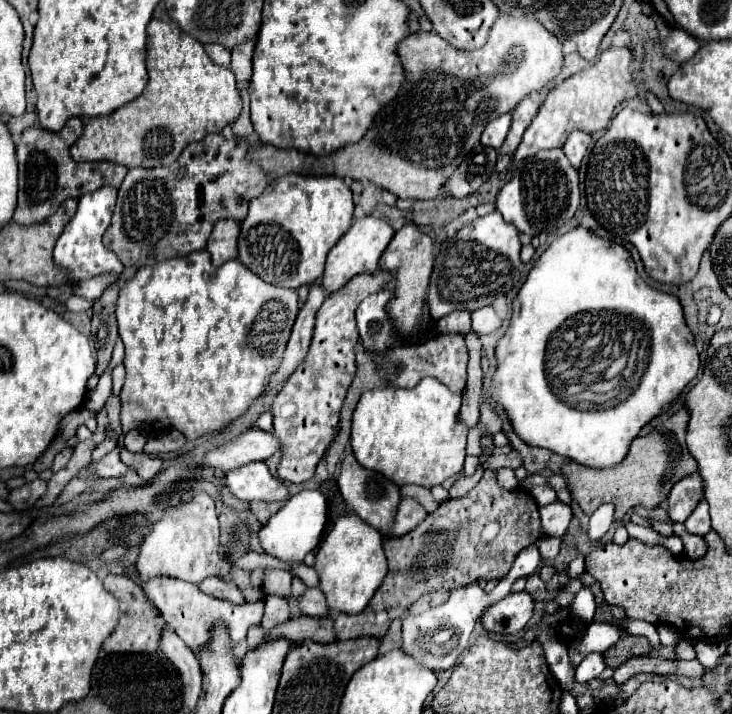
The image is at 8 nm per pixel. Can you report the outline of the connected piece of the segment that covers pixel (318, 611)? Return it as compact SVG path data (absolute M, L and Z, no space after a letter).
M317 587L305 591L305 595L299 599L299 607L301 607L303 615L311 615L311 617L327 617L329 615L325 595Z

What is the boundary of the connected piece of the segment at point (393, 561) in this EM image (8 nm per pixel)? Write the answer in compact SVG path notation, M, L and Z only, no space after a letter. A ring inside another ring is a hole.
M487 469L481 481L459 499L447 499L437 511L403 537L385 539L383 549L389 563L389 573L383 585L377 589L367 609L359 615L341 613L335 617L337 641L355 637L383 637L391 621L403 617L407 609L425 593L445 587L455 589L479 579L501 579L509 573L517 553L527 545L541 539L541 521L537 503L523 489L501 489L495 481L495 471ZM489 521L499 523L499 533L491 541L483 541L481 533ZM441 547L449 547L445 559L441 559ZM377 609L385 615L377 615Z

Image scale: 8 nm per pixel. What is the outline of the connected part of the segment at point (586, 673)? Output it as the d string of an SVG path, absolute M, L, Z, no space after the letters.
M591 653L591 655L587 655L587 657L579 663L579 667L575 669L575 681L577 681L577 683L587 683L589 679L599 677L603 669L605 669L605 663L603 663L601 653Z

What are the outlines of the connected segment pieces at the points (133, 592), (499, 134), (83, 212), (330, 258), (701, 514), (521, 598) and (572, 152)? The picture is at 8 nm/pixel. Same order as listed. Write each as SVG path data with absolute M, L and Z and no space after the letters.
M109 573L103 579L105 589L109 589L121 603L121 617L119 617L119 625L117 629L107 637L107 641L103 643L105 653L147 653L153 655L159 651L159 641L161 641L161 633L163 633L163 617L161 613L157 613L157 607L145 597L143 589L133 583L127 575L113 575Z
M511 113L495 117L485 127L485 131L481 135L481 143L491 145L491 147L501 147L509 131L509 125L511 125Z
M105 185L105 187L101 187L101 189L93 191L93 193L85 193L83 197L79 197L77 213L67 223L67 227L61 233L61 237L59 237L57 245L55 245L55 251L53 251L55 263L69 269L69 281L77 283L77 281L107 275L107 273L119 275L123 271L123 265L117 259L117 255L113 251L107 251L103 241L101 241L105 229L111 223L115 201L117 201L117 189L113 189L111 185Z
M365 215L363 219L355 219L351 229L337 241L337 245L329 251L327 255L327 265L325 265L325 275L323 275L323 287L333 293L341 289L351 277L361 275L361 273L373 273L379 267L381 253L387 249L389 241L393 239L395 231L389 225L389 219L385 217L375 217L375 215Z
M701 499L695 507L695 511L689 515L689 519L685 521L685 529L691 535L699 535L705 537L711 531L711 521L709 521L709 513L707 513L707 501Z
M527 591L509 593L499 603L485 609L481 623L493 633L519 633L533 615L533 599Z
M573 131L573 133L569 135L569 139L565 141L563 151L565 151L569 163L571 163L575 169L579 169L579 165L581 165L581 161L583 161L583 155L585 155L585 151L587 151L587 147L589 147L589 143L591 143L591 135L589 135L589 133L583 133L583 131Z

